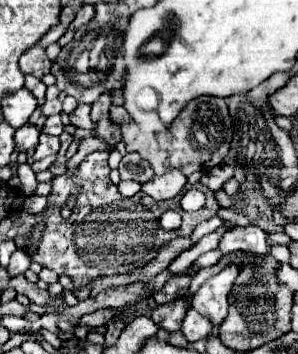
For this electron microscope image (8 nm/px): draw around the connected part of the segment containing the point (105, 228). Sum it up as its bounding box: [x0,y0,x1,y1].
[33,150,221,288]

